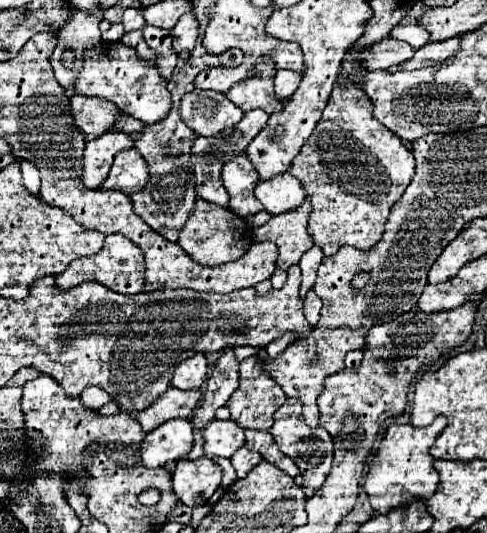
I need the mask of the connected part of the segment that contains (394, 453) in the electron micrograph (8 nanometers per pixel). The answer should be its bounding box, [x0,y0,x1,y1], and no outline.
[365,418,447,514]

